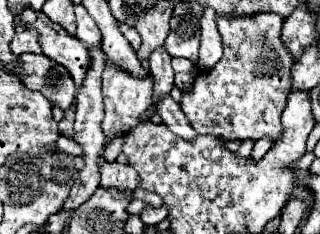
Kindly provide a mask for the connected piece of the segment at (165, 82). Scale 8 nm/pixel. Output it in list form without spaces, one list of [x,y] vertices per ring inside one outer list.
[[[161,45],[155,53],[151,53],[149,63],[151,63],[149,73],[151,73],[153,81],[155,81],[155,85],[153,85],[153,105],[151,105],[151,107],[143,113],[141,121],[145,121],[145,119],[149,119],[149,117],[151,117],[151,113],[153,113],[153,109],[155,109],[157,99],[159,99],[161,95],[169,93],[169,91],[171,91],[171,87],[173,87],[173,67],[171,67],[171,55],[167,53],[165,45]]]

